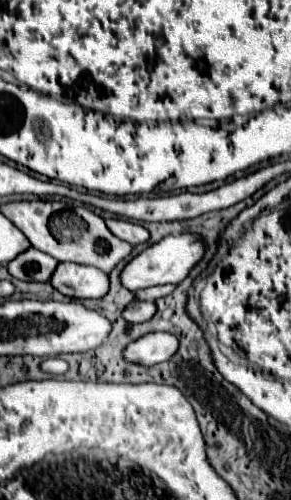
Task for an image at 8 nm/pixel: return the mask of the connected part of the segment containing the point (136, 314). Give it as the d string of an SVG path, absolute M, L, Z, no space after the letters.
M133 301L123 311L123 317L129 323L143 323L143 321L149 321L149 317L153 317L155 311L157 311L157 305L155 303L149 303L149 301Z

